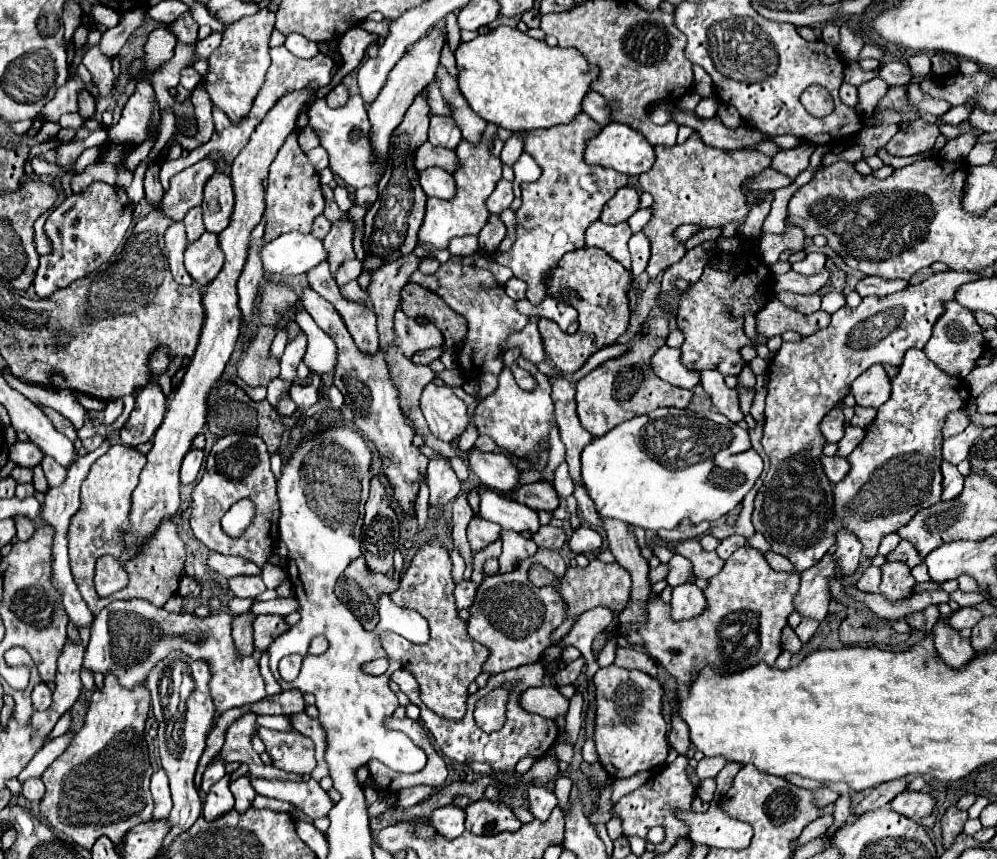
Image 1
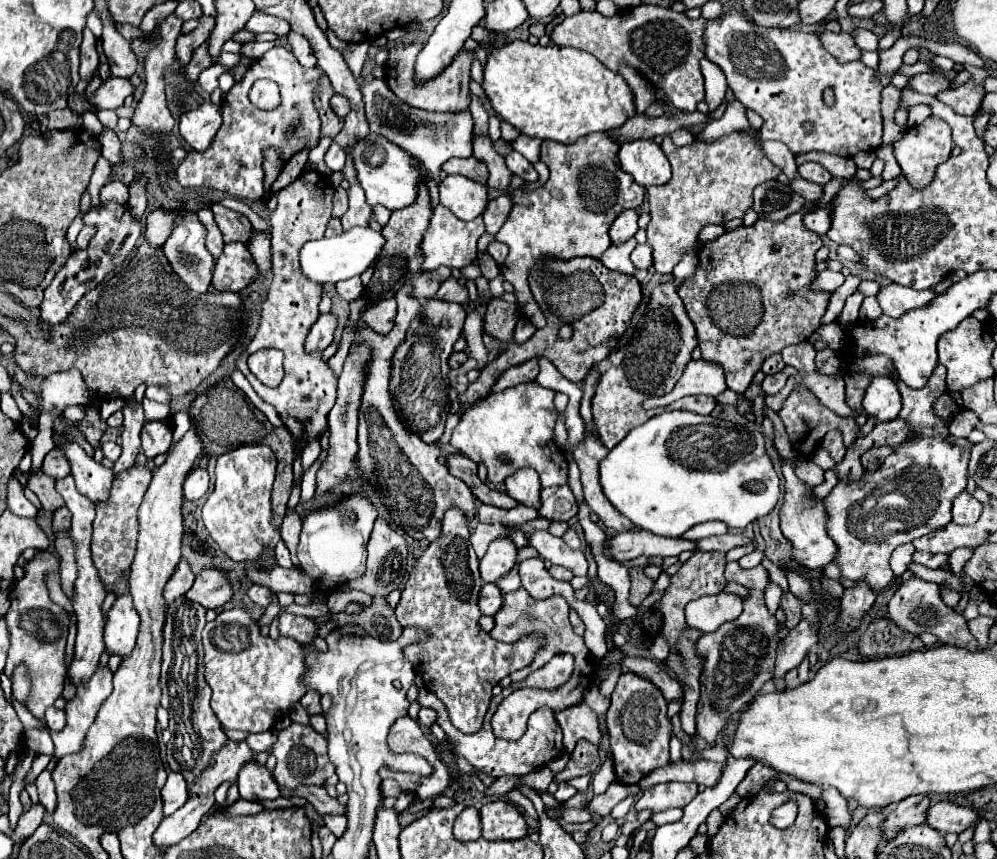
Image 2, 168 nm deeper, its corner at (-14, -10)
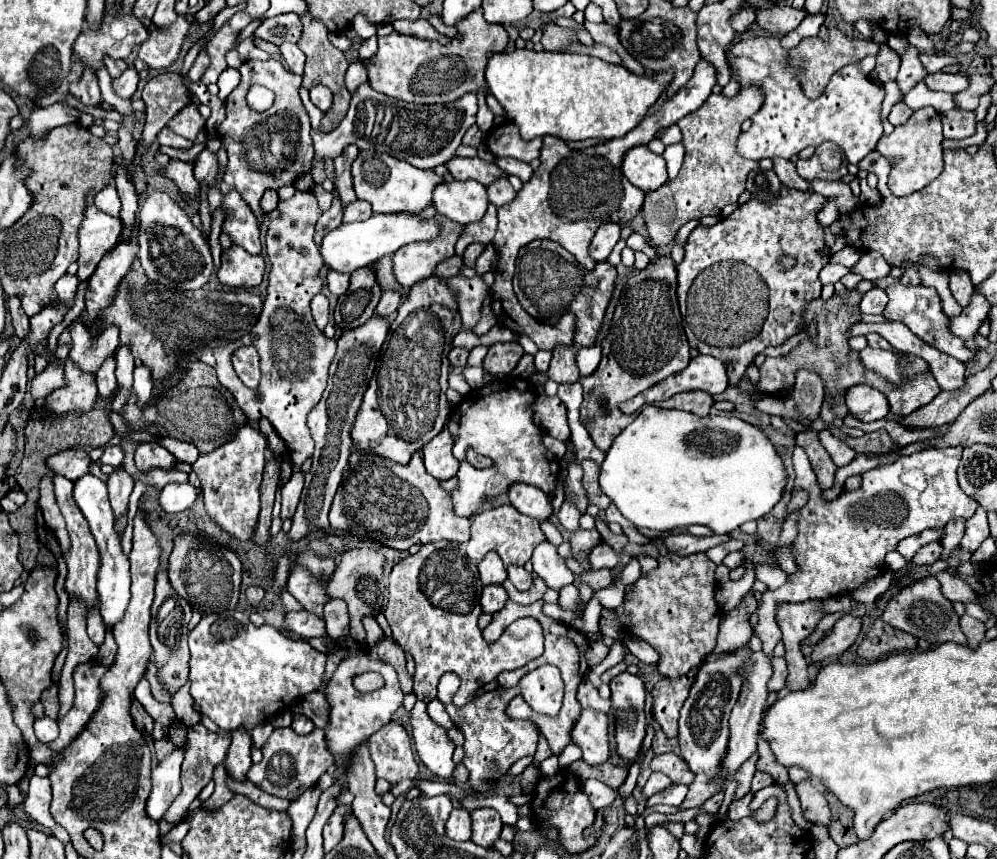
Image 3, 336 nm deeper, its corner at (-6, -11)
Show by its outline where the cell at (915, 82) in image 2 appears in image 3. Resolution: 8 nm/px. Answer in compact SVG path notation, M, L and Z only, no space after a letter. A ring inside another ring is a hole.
M931 73L925 77L925 83L929 89L933 91L945 91L945 93L957 93L957 91L963 91L969 87L969 77L963 75L963 73L955 73L955 75L949 75L949 73Z

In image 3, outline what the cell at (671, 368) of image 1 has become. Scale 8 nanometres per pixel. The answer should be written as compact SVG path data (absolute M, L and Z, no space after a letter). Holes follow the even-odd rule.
M697 355L695 359L691 359L687 369L667 377L663 383L657 383L655 387L635 395L633 399L621 403L619 407L623 413L635 413L643 405L665 401L665 399L673 397L675 393L703 389L703 391L715 395L715 393L723 393L727 389L727 385L729 385L729 379L727 379L725 363L711 355Z

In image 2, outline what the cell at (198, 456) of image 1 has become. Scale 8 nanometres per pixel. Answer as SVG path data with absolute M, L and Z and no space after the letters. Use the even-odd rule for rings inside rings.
M195 468L183 484L183 496L185 500L199 500L201 496L207 494L207 488L209 488L209 472L203 468Z

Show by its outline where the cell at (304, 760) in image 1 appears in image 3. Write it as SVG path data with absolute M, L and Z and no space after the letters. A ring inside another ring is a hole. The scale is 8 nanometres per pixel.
M291 727L275 729L263 745L263 759L247 771L247 779L269 795L295 801L305 789L317 785L317 779L335 763L327 749L323 729L313 729L309 735L297 735Z

